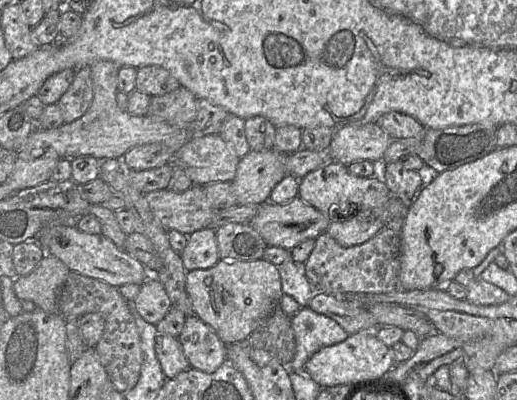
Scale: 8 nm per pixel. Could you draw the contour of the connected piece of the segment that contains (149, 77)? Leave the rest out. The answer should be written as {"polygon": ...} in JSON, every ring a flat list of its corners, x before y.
{"polygon":[[150,65,137,69,136,90,151,97,170,93,180,86,179,81,163,67]]}

